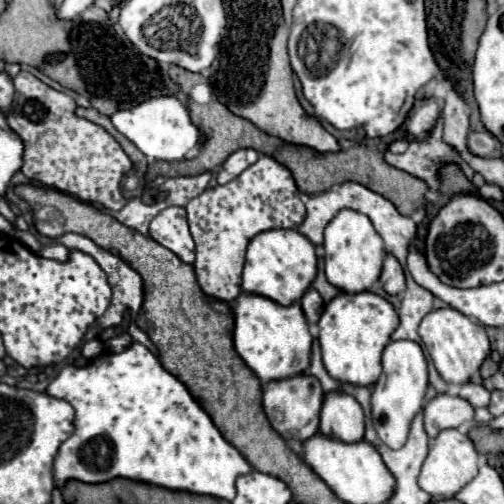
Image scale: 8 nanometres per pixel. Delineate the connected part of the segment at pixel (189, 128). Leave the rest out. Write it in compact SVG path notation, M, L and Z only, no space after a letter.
M159 95L145 99L137 107L123 109L111 115L119 133L123 133L141 153L161 161L181 161L191 149L199 145L199 129L193 125L185 103L175 95Z

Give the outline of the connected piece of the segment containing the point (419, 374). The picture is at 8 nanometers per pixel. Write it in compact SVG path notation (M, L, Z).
M389 341L383 349L383 373L377 379L373 393L371 393L371 405L373 405L373 427L379 435L379 439L389 445L391 449L401 449L407 441L409 425L413 417L423 407L423 397L427 391L427 361L423 355L423 349L415 341Z

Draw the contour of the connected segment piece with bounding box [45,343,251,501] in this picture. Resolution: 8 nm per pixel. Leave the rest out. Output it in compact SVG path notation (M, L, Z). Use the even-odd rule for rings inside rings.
M133 343L121 353L105 351L85 367L65 365L45 393L65 399L75 409L75 433L55 457L57 489L63 489L71 479L105 483L123 477L231 501L235 479L251 471L251 465L223 439L187 387L165 371L145 345Z

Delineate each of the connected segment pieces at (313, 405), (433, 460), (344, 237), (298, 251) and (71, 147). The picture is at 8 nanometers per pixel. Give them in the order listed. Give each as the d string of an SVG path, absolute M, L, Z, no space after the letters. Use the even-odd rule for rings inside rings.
M299 373L289 379L279 379L279 381L269 381L263 385L263 409L265 415L269 417L271 425L281 433L283 439L301 443L309 439L313 433L319 431L319 409L323 403L323 389L311 373ZM273 411L281 411L283 419L275 419Z
M443 429L429 447L427 459L421 467L419 487L433 495L433 499L451 499L465 483L469 483L477 475L477 451L471 439L457 429Z
M341 209L333 221L325 227L325 275L329 283L339 287L345 293L367 291L381 273L385 259L385 247L379 233L373 229L373 223L363 213L353 209Z
M269 229L253 237L247 247L243 269L243 291L263 295L281 305L291 305L301 299L317 273L315 245L297 229Z
M21 71L15 77L15 99L7 113L7 123L25 145L25 165L21 171L45 187L119 211L127 203L119 183L131 169L131 159L103 127L77 117L75 107L69 95L41 83L33 73Z

